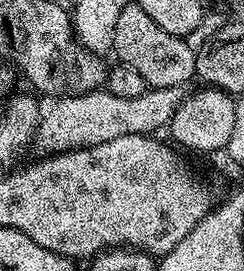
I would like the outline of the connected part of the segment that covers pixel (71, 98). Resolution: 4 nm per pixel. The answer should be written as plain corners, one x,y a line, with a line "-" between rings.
149,88
139,98
119,98
108,90
65,94
37,121
36,143
41,143
42,153
74,152
77,148
99,146
127,134
147,136
157,134
171,122
175,110
185,101
187,92
180,88

